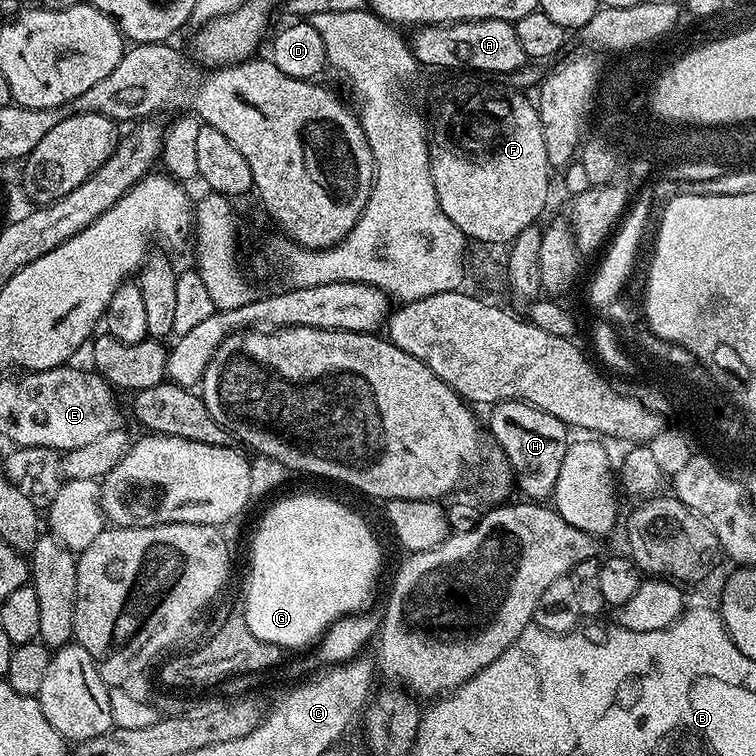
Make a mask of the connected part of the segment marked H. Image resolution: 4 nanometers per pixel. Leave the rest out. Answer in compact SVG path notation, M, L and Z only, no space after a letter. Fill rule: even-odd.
M503 400L491 405L488 426L493 438L504 452L505 461L519 488L529 501L547 501L557 484L562 458L568 445L567 425L522 400Z

